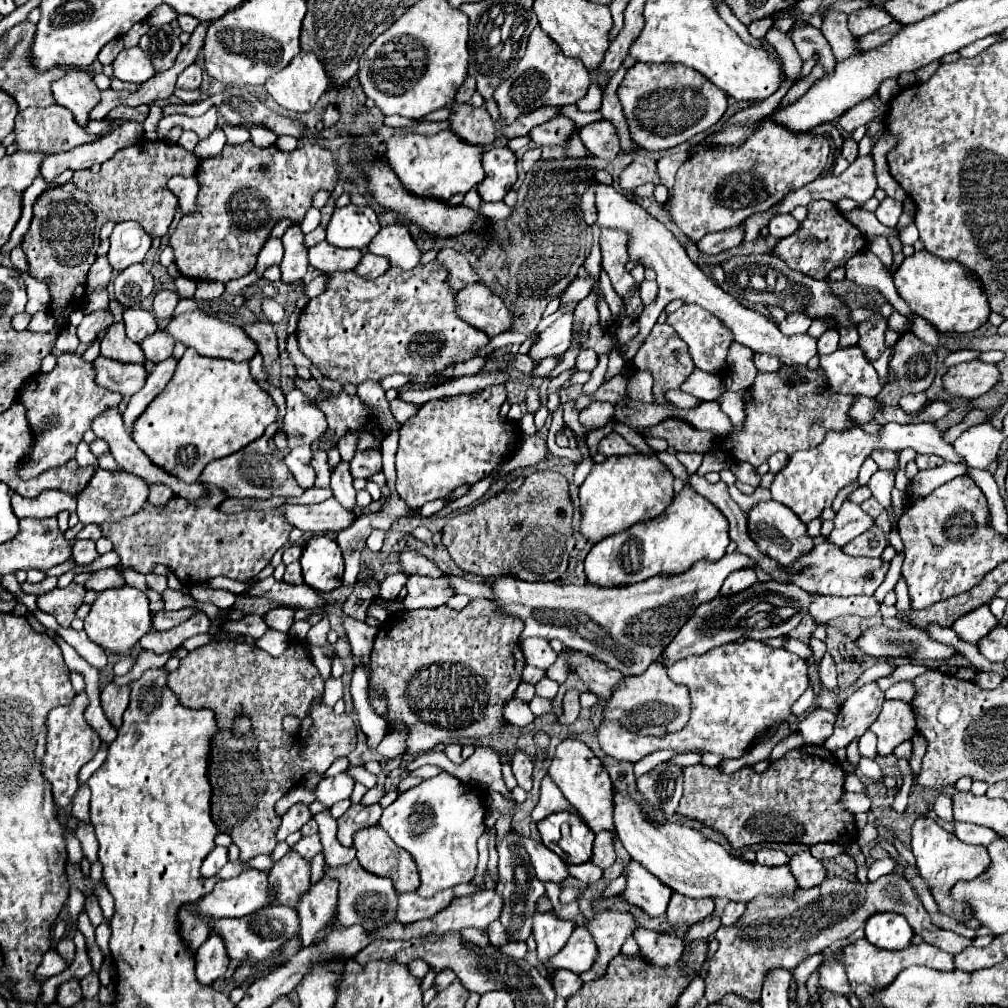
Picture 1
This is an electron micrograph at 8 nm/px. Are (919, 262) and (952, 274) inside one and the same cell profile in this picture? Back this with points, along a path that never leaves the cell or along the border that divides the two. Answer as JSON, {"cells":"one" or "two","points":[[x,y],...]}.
{"cells":"one","points":[[936,272]]}

